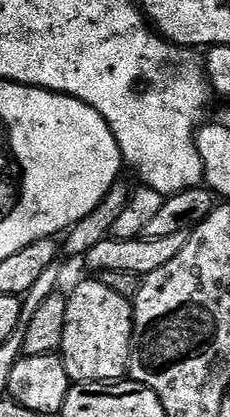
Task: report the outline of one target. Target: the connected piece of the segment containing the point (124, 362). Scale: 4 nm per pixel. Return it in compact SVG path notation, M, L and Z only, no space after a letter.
M100 280L81 282L73 291L68 291L67 324L63 328L63 344L59 357L65 364L70 383L116 382L126 377L129 368L129 349L133 335L133 304L130 299L111 292Z

